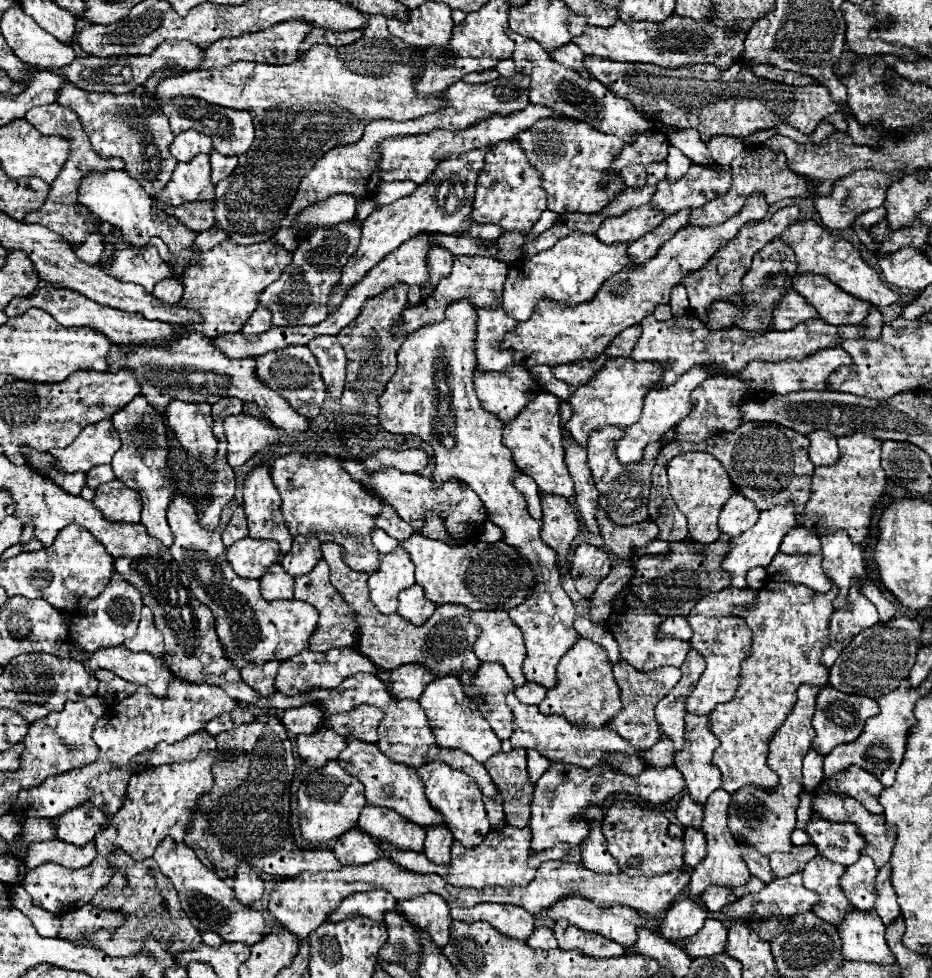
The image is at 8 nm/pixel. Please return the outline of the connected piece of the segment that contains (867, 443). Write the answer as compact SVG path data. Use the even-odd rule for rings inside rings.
M862 432L838 438L840 460L834 466L820 466L812 476L812 498L806 504L804 528L820 536L824 532L844 530L854 544L860 544L870 528L872 510L886 490L886 472L880 464L882 442Z

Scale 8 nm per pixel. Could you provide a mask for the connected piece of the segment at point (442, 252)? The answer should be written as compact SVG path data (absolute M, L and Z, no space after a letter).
M438 246L438 248L430 248L430 252L428 252L428 256L426 256L426 262L430 264L430 280L420 288L424 298L430 296L434 284L438 284L438 280L440 280L442 276L448 276L448 274L450 274L454 260L456 260L456 256L454 256L450 250L440 248L440 246Z

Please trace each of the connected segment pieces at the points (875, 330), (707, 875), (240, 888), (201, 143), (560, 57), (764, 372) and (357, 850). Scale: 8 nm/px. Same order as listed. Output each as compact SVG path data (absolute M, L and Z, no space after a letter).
M870 308L868 316L862 320L862 324L856 324L856 326L838 326L838 334L842 338L870 338L870 340L876 340L882 332L882 314L878 308Z
M718 788L718 792L712 792L704 804L704 822L702 822L702 830L706 834L708 840L708 854L706 858L692 870L692 880L690 880L690 898L700 900L700 894L704 892L704 888L708 886L726 886L726 888L736 888L736 886L744 886L750 878L750 872L740 856L740 844L734 840L730 828L728 828L728 806L730 806L730 794L722 792L722 788Z
M246 862L238 864L238 872L236 872L236 880L234 880L234 894L246 906L252 906L264 894L262 878Z
M186 130L176 136L176 140L170 146L170 152L180 162L190 162L198 154L208 154L212 150L212 140L196 130Z
M574 42L564 44L562 48L556 48L556 52L548 52L548 54L550 54L550 58L554 58L556 62L560 62L560 64L564 64L564 66L576 70L576 72L580 72L580 76L590 78L590 74L588 74L588 72L584 70L584 66L582 66L584 54L582 54L582 50L580 50Z
M842 346L826 348L822 352L816 352L804 360L780 360L780 362L764 362L764 360L752 360L748 366L738 372L736 376L748 384L748 390L752 392L764 392L764 394L788 394L796 390L826 390L826 378L838 368L838 366L850 366L852 358L846 354Z
M352 828L336 840L334 854L340 860L340 864L356 866L356 864L368 864L378 860L382 852L366 832Z

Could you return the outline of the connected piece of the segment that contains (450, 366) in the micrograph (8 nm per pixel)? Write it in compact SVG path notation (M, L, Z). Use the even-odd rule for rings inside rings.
M462 298L456 302L450 302L446 306L446 316L440 322L434 324L426 324L422 328L418 328L418 332L412 332L406 336L404 344L398 350L398 370L394 372L394 376L390 378L390 382L386 384L378 404L378 420L380 426L390 432L390 434L412 434L422 438L424 442L428 442L434 448L434 474L432 474L432 482L434 486L442 486L448 480L458 480L462 484L466 484L468 488L472 488L480 500L484 510L488 512L488 520L494 522L500 530L502 530L502 540L506 544L510 544L512 548L518 550L518 554L534 568L534 578L536 584L534 588L530 588L530 596L526 596L526 600L522 602L522 606L512 608L510 610L510 618L520 626L522 634L524 634L524 644L528 650L528 656L524 660L524 676L528 682L536 682L544 688L554 688L556 684L556 666L560 662L560 658L580 640L578 632L574 630L574 604L568 598L568 594L562 590L560 584L560 572L556 566L556 552L550 552L550 548L540 540L540 520L534 520L528 514L526 508L526 498L514 488L512 480L516 478L516 474L520 472L518 466L512 460L512 452L502 444L502 422L498 420L498 416L494 416L492 412L486 412L482 408L482 402L478 400L474 386L472 386L472 372L476 368L476 352L474 352L474 336L476 336L476 308L474 304L470 304L470 300Z

